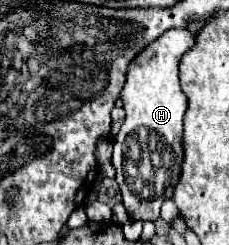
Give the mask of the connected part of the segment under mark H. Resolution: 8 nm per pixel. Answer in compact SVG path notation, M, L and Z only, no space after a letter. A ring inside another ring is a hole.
M188 29L166 31L162 39L156 39L130 63L126 75L126 87L122 89L122 103L126 109L126 119L114 137L112 165L116 169L116 181L124 197L124 205L132 219L150 219L160 217L160 207L166 199L172 199L174 187L182 173L184 149L182 149L182 119L188 109L188 97L180 87L178 63L186 51L196 45L196 35ZM144 139L148 143L144 143ZM148 155L152 163L152 173L144 173L140 167ZM134 169L134 171L130 171Z

